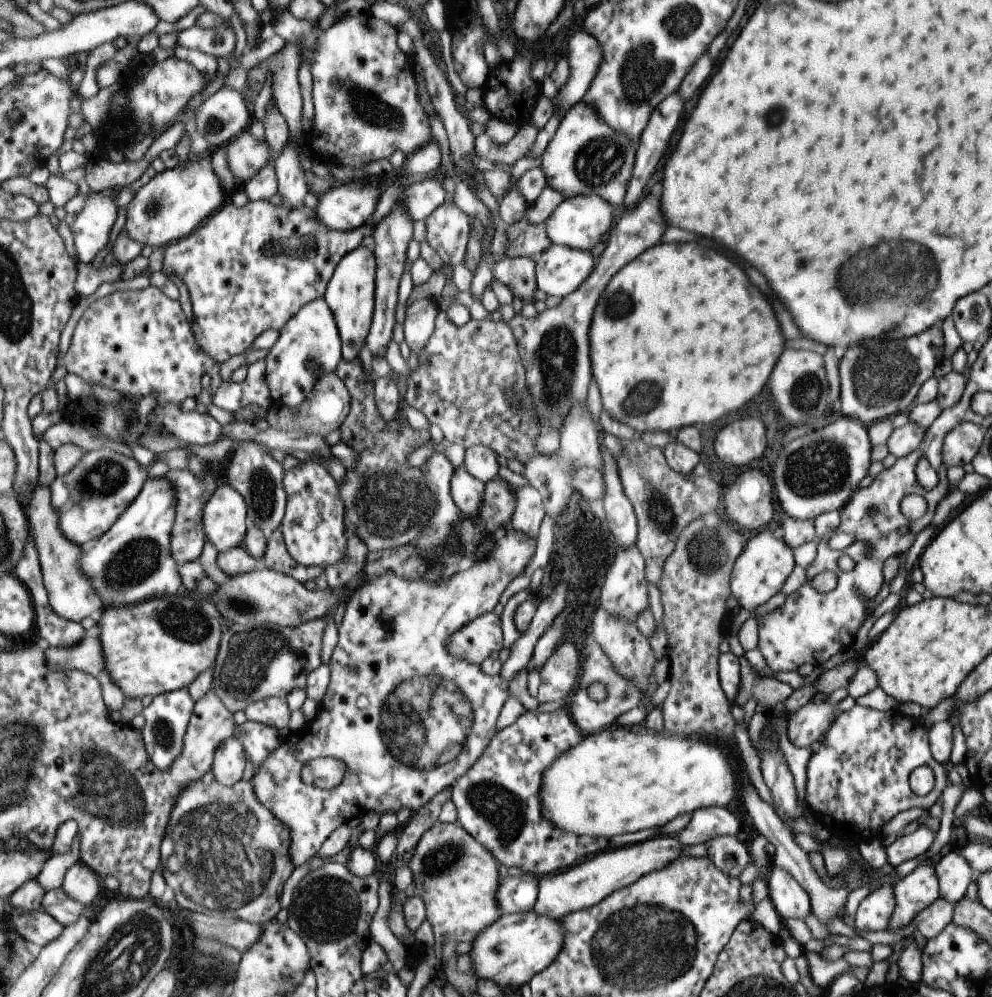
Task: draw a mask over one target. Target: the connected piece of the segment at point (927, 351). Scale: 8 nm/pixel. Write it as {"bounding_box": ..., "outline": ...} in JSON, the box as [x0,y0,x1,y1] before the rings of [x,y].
{"bounding_box":[837,324,944,428],"outline":[[[938,324],[903,339],[863,339],[847,346],[837,365],[841,416],[858,420],[867,428],[876,420],[892,418],[903,413],[909,404],[913,404],[913,398],[921,384],[933,376],[933,369],[943,359],[943,351],[944,340]]]}

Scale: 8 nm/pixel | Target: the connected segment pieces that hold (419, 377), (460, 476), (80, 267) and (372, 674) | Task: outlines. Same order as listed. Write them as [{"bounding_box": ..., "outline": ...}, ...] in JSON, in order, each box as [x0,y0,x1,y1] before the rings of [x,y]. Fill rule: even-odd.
[{"bounding_box":[403,311,542,465],"outline":[[[439,311],[437,316],[435,316],[433,333],[429,336],[427,344],[423,346],[423,350],[419,352],[417,362],[419,363],[419,366],[411,371],[409,378],[406,380],[407,389],[405,390],[403,400],[405,400],[407,405],[411,406],[414,410],[421,412],[421,414],[427,418],[429,425],[437,426],[443,433],[443,438],[447,442],[457,444],[463,449],[476,445],[487,446],[487,448],[499,454],[499,456],[503,456],[503,458],[507,458],[507,460],[516,460],[521,463],[521,465],[525,464],[525,462],[529,462],[535,454],[538,454],[535,448],[535,440],[537,440],[537,436],[542,432],[539,428],[539,424],[537,424],[537,416],[535,416],[535,410],[533,410],[531,394],[525,390],[524,369],[521,360],[519,359],[519,354],[517,353],[511,330],[509,330],[507,323],[502,322],[501,319],[490,320],[490,318],[486,317],[484,320],[469,320],[465,325],[458,328],[448,320],[445,312]]]},{"bounding_box":[449,464,485,518],"outline":[[[462,464],[452,472],[449,490],[451,490],[451,500],[455,502],[460,515],[465,518],[479,516],[479,504],[483,500],[485,486],[477,478],[465,472]]]},{"bounding_box":[73,263,123,299],"outline":[[[76,263],[76,276],[73,282],[75,296],[82,299],[93,294],[102,283],[117,281],[123,272],[123,267],[121,264],[109,264],[109,266],[93,269],[91,263]]]},{"bounding_box":[250,525,536,867],"outline":[[[515,525],[502,530],[498,535],[495,535],[495,542],[493,542],[493,548],[487,552],[485,558],[481,560],[474,560],[473,566],[469,566],[467,570],[463,572],[457,572],[447,578],[439,578],[439,580],[423,580],[419,579],[416,581],[405,580],[405,578],[397,578],[393,572],[383,572],[381,576],[377,578],[371,578],[371,580],[362,580],[361,584],[357,586],[351,595],[345,602],[345,610],[340,621],[340,625],[337,628],[337,642],[335,648],[331,652],[329,667],[329,684],[327,684],[327,690],[322,700],[319,702],[319,708],[316,716],[312,721],[305,721],[303,726],[295,732],[290,732],[287,740],[284,740],[279,744],[279,748],[275,748],[265,760],[263,764],[259,766],[259,770],[254,772],[254,775],[250,779],[251,786],[253,786],[253,794],[255,798],[263,804],[279,820],[283,822],[289,830],[289,860],[293,867],[301,866],[304,862],[310,860],[315,852],[319,850],[323,841],[335,830],[343,824],[346,824],[351,818],[359,817],[360,815],[367,814],[372,811],[379,816],[382,816],[386,811],[397,814],[400,808],[408,808],[410,813],[417,812],[421,806],[424,806],[436,796],[441,790],[452,787],[455,784],[455,780],[459,776],[465,774],[473,764],[475,760],[481,756],[483,748],[486,748],[489,744],[489,740],[497,734],[497,728],[495,728],[495,722],[501,712],[501,708],[508,698],[509,686],[507,686],[507,680],[503,680],[498,675],[487,675],[481,672],[481,668],[477,664],[469,664],[461,658],[453,658],[447,650],[445,650],[445,640],[449,640],[449,636],[453,636],[459,628],[463,628],[467,622],[475,620],[477,616],[485,614],[485,612],[493,611],[494,606],[498,603],[498,599],[501,596],[505,587],[515,576],[523,573],[523,569],[531,556],[535,552],[536,540],[521,534],[516,529]],[[317,758],[335,758],[339,760],[343,766],[345,766],[345,774],[343,774],[343,780],[337,784],[334,788],[320,789],[314,788],[312,785],[306,785],[302,782],[299,776],[301,766],[307,762],[307,760],[314,760]]]}]

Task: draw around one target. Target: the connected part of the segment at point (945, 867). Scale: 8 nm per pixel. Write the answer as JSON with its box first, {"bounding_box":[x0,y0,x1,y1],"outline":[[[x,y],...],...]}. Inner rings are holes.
{"bounding_box":[934,847,971,902],"outline":[[[956,847],[948,848],[941,853],[940,860],[934,866],[937,878],[939,899],[943,902],[958,902],[971,883],[971,868]]]}

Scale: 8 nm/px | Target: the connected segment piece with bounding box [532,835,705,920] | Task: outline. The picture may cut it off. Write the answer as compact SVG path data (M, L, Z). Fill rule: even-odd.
M663 835L632 846L609 848L563 871L538 877L538 892L532 912L549 916L553 920L561 919L571 912L598 904L615 890L629 886L635 880L639 880L641 876L645 876L653 870L659 870L659 868L671 864L673 860L679 860L681 856L703 858L705 851L702 844L682 846L677 839Z

